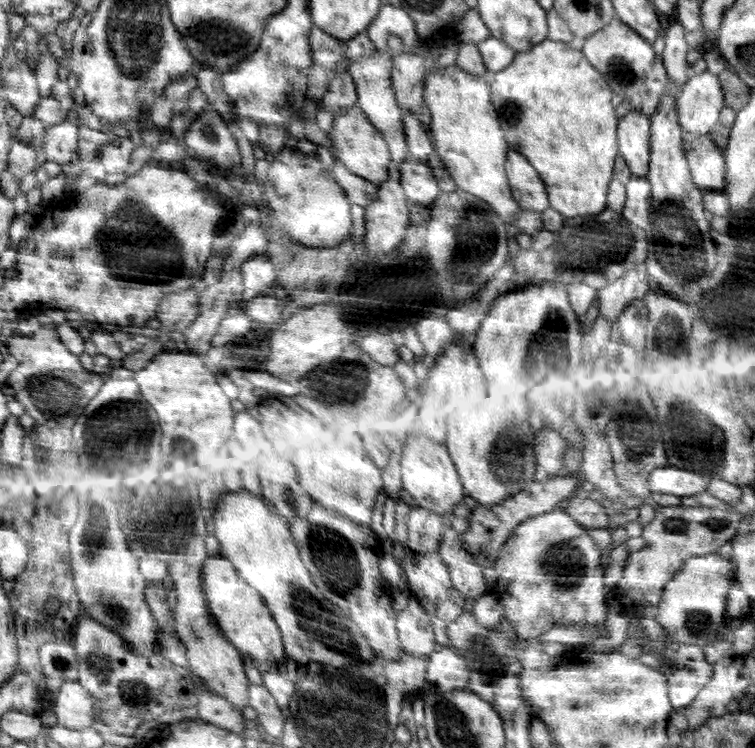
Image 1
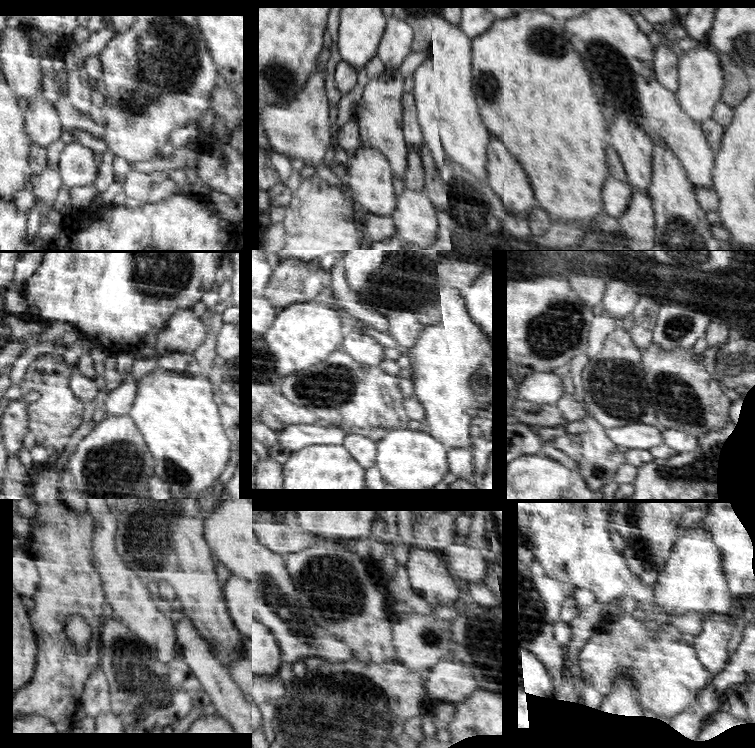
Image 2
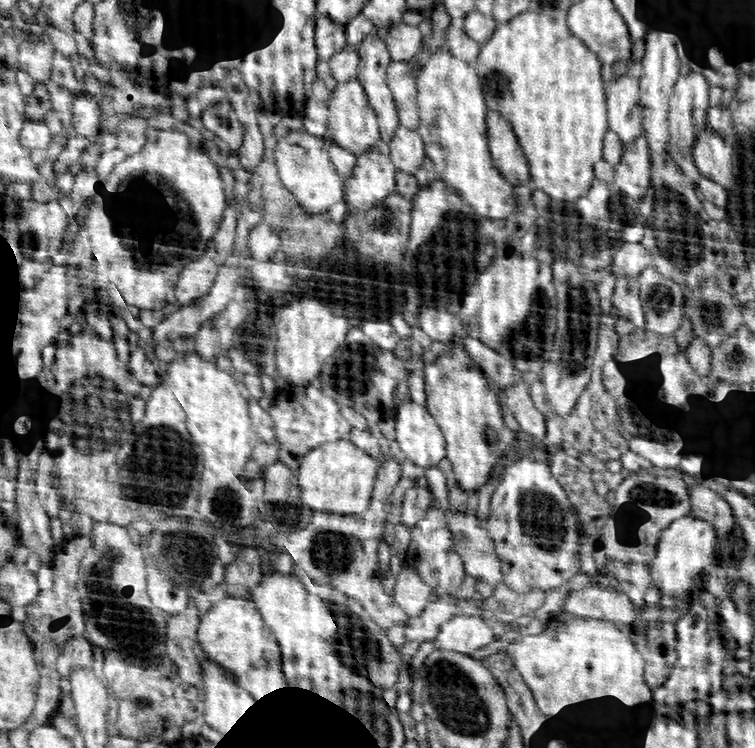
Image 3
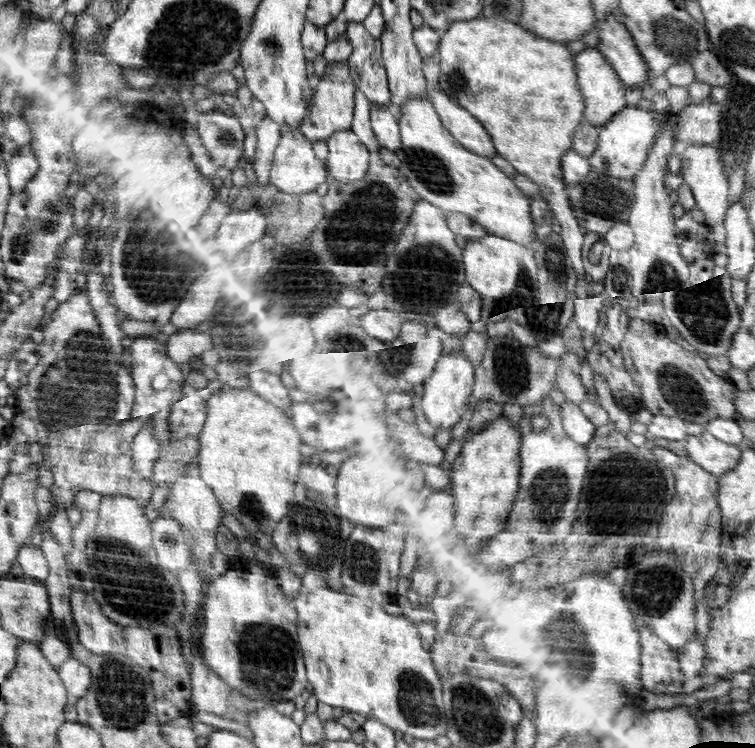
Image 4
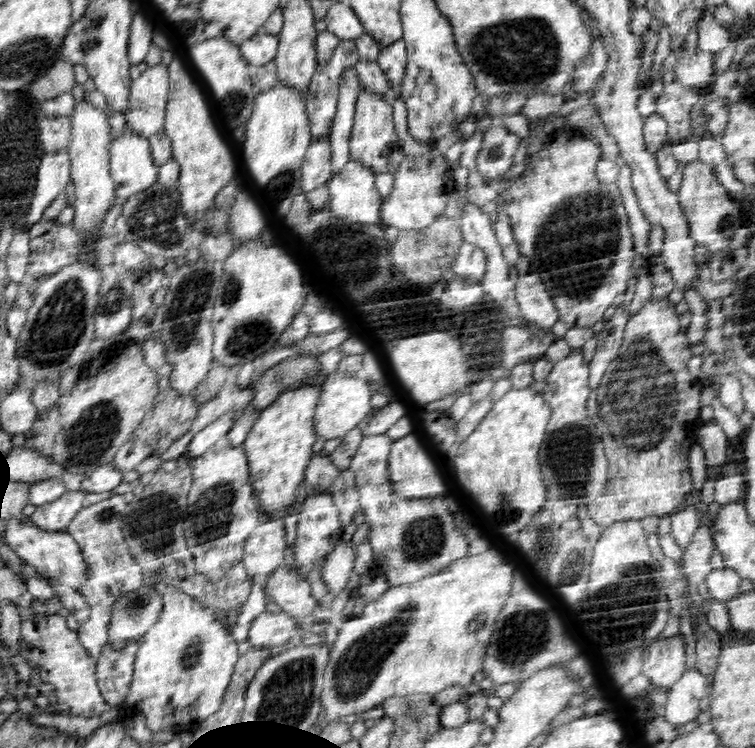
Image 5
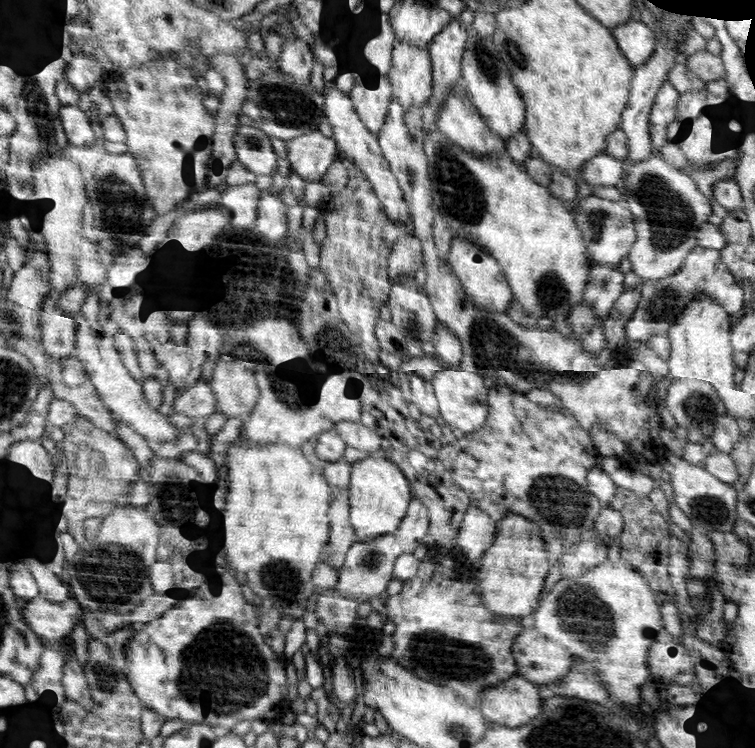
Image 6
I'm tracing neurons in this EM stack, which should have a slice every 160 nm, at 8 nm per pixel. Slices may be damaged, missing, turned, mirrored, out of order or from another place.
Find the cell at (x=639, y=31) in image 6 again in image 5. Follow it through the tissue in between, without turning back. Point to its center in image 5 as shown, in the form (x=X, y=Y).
(x=145, y=113)

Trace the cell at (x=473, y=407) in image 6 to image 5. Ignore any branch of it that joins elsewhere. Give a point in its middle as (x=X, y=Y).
(x=342, y=403)

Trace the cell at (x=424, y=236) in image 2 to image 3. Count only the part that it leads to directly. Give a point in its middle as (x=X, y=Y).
(x=408, y=149)

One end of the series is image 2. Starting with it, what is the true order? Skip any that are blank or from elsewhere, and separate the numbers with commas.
2, 1, 3, 5, 4, 6

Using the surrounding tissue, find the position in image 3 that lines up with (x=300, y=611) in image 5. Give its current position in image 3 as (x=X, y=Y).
(x=445, y=616)

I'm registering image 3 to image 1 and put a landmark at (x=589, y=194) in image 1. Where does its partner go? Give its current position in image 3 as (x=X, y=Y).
(x=575, y=177)

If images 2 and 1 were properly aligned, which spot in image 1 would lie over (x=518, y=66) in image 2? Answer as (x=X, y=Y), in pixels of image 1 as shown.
(x=544, y=95)

